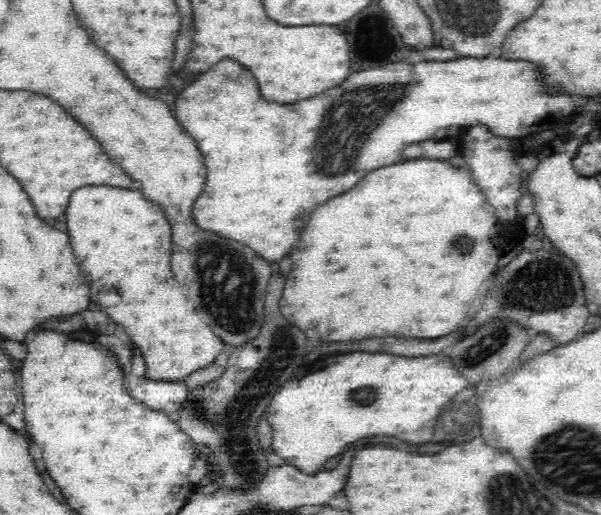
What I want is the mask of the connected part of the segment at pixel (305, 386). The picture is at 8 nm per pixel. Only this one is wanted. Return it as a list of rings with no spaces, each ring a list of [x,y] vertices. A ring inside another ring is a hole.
[[[346,353],[326,359],[322,357],[320,363],[308,367],[302,379],[288,380],[271,399],[265,413],[266,421],[272,427],[272,444],[269,449],[280,455],[286,464],[313,476],[324,469],[326,461],[340,455],[346,445],[368,435],[390,435],[402,441],[426,443],[434,435],[436,415],[448,401],[446,397],[462,391],[468,385],[466,381],[442,355],[420,359],[406,359],[386,353]]]

